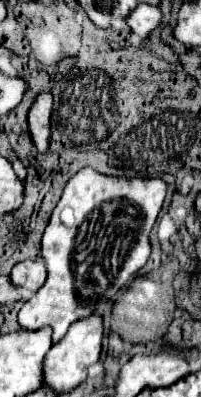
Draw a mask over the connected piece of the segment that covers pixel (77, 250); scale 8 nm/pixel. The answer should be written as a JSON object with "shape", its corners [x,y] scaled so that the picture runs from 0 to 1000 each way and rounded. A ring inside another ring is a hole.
{"shape":[[[408,423],[378,443],[358,443],[209,594],[199,635],[229,655],[239,700],[219,720],[100,776],[100,821],[129,831],[259,821],[259,856],[289,861],[338,836],[358,811],[458,791],[488,776],[507,756],[408,746],[398,725],[378,725],[378,660],[587,660],[597,675],[527,675],[547,741],[577,741],[587,720],[617,720],[746,650],[746,584],[806,529],[826,484],[836,463],[796,448],[537,443],[478,433],[468,423]],[[408,559],[428,559],[428,594],[388,599]]]}

